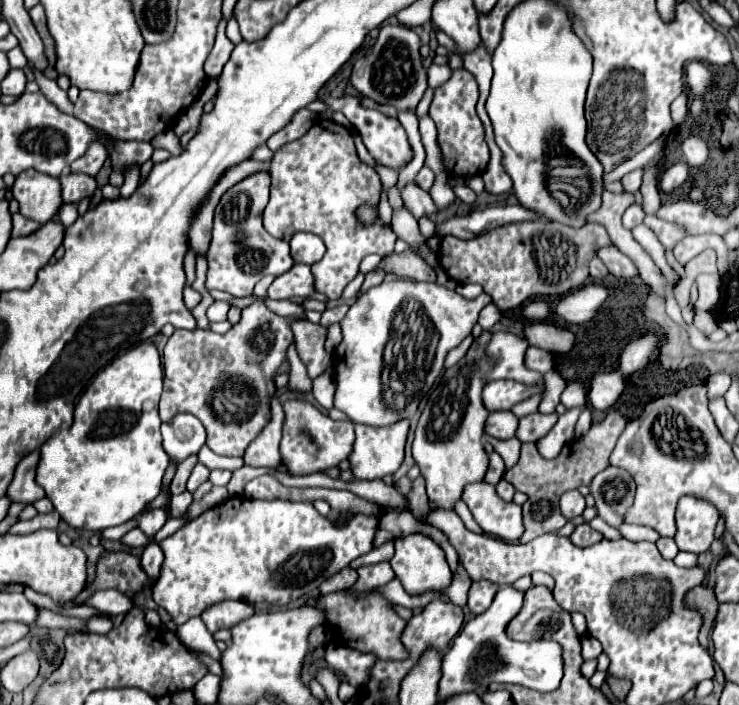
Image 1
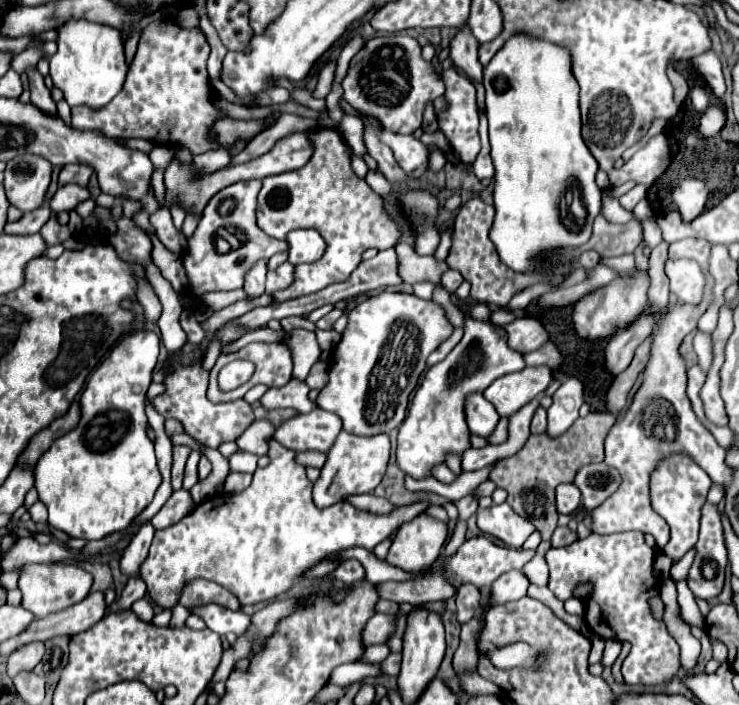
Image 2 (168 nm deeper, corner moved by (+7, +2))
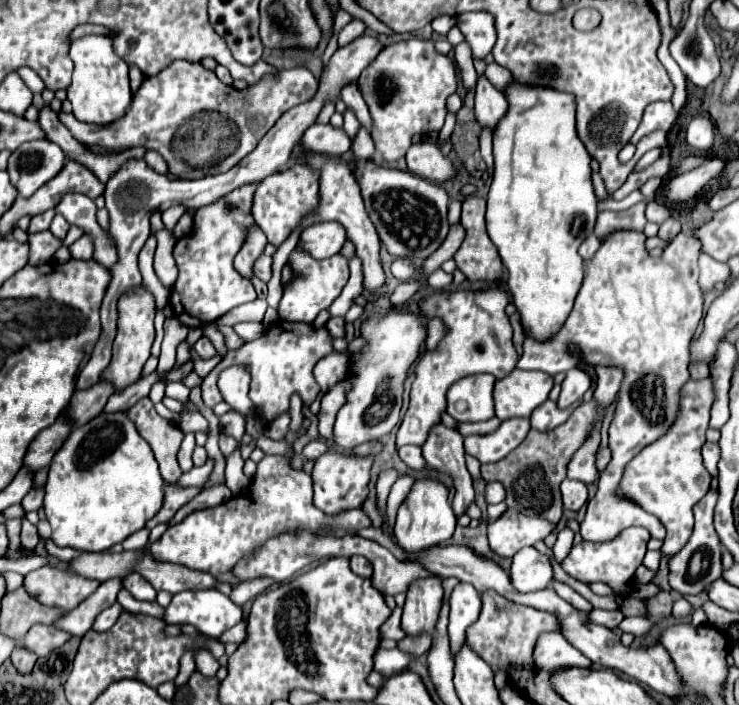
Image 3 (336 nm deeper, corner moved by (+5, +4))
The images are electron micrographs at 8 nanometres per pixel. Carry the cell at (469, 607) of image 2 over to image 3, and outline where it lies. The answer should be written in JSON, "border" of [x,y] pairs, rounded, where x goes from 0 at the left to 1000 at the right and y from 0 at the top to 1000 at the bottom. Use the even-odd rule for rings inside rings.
{"border":[[[621,827],[610,847],[610,872],[608,872],[608,906],[610,906],[610,926],[616,929],[621,915],[629,912],[629,895],[651,867],[651,844],[635,827]]]}

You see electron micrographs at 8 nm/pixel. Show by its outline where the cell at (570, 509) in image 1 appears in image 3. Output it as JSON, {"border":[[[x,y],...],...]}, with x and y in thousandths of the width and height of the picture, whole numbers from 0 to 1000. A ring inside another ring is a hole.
{"border":[[[765,679],[759,685],[759,702],[762,702],[762,719],[767,725],[783,725],[794,713],[794,688],[786,682]]]}

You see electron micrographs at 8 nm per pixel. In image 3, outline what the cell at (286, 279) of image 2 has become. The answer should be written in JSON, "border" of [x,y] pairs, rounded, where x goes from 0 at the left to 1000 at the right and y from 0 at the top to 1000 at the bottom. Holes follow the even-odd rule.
{"border":[[[353,362],[353,365],[342,373],[342,390],[361,401],[361,399],[367,396],[367,365]]]}

